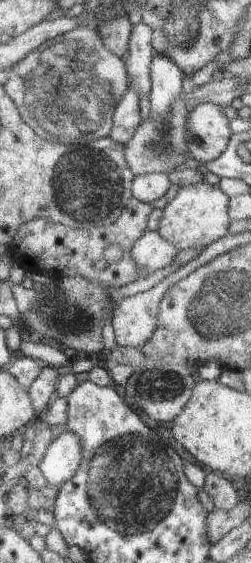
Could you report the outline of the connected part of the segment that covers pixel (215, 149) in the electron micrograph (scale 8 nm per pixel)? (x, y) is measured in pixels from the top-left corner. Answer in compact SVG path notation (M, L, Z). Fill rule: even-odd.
M199 105L188 118L187 144L194 159L206 164L213 162L229 148L231 126L219 105Z

